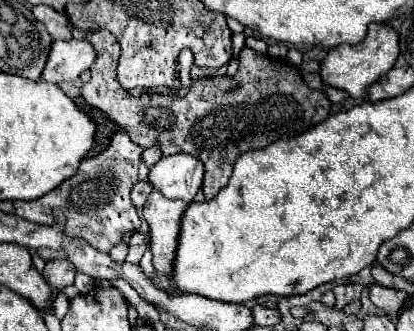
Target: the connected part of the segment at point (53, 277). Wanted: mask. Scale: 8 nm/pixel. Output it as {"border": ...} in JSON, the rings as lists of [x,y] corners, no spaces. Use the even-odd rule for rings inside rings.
{"border":[[[67,259],[47,261],[47,263],[45,263],[45,269],[43,269],[43,277],[45,277],[53,287],[57,287],[59,291],[61,291],[63,287],[73,285],[75,273],[77,273],[77,269],[75,269],[73,263],[67,261]]]}

